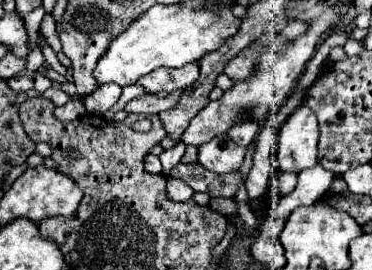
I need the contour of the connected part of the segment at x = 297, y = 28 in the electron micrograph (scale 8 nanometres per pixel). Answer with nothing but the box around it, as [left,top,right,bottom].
[280,19,306,39]

